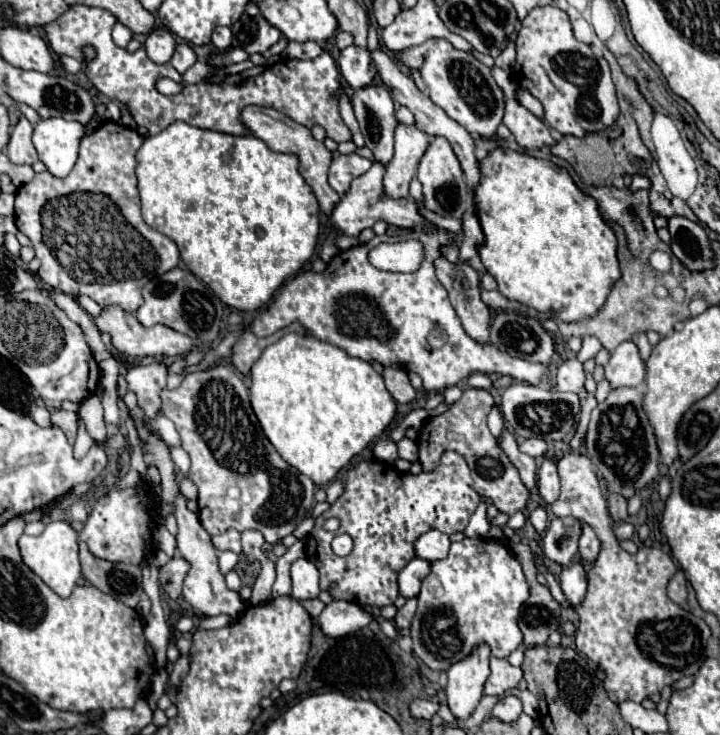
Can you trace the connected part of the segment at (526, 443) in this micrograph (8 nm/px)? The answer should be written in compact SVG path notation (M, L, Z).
M523 439L519 443L519 449L531 457L541 457L547 451L547 445L543 439Z

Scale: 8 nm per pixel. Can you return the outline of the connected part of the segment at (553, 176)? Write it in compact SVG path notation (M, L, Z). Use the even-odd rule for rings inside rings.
M497 147L481 165L481 185L475 189L477 219L485 229L485 245L479 257L497 279L499 291L537 311L549 311L561 321L583 321L593 317L605 303L611 285L621 277L617 261L617 239L611 227L599 215L595 199L581 193L565 167L535 159L527 153Z

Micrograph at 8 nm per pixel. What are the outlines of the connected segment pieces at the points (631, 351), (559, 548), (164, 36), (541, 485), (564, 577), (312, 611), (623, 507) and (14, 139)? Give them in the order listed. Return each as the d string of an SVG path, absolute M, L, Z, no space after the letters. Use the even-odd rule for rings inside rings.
M623 341L605 365L605 379L611 387L635 387L645 379L645 363L633 341Z
M557 517L551 521L543 537L543 555L559 565L569 565L577 553L581 521L573 517Z
M155 29L145 41L145 51L153 63L169 63L175 51L175 39L167 29Z
M545 459L543 465L537 471L537 489L539 489L539 497L547 503L553 505L553 501L557 501L557 493L559 493L559 475L557 475L557 467L553 459Z
M573 563L563 569L559 577L559 585L563 589L563 595L567 599L569 607L579 607L587 593L587 577L581 563Z
M309 599L309 601L299 601L301 603L301 607L315 619L321 611L323 611L323 607L325 607L325 603L321 603L319 599Z
M607 493L607 505L609 513L615 521L625 521L627 519L627 501L619 493Z
M21 117L19 123L11 131L9 145L5 147L5 153L11 159L11 163L17 163L17 165L33 165L37 161L37 151L33 147L31 135L33 135L31 123L25 117Z

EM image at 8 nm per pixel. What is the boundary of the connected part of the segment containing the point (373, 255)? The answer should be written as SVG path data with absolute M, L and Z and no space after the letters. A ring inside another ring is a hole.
M419 241L381 243L369 251L369 263L381 271L411 273L417 271L423 259L423 245Z

